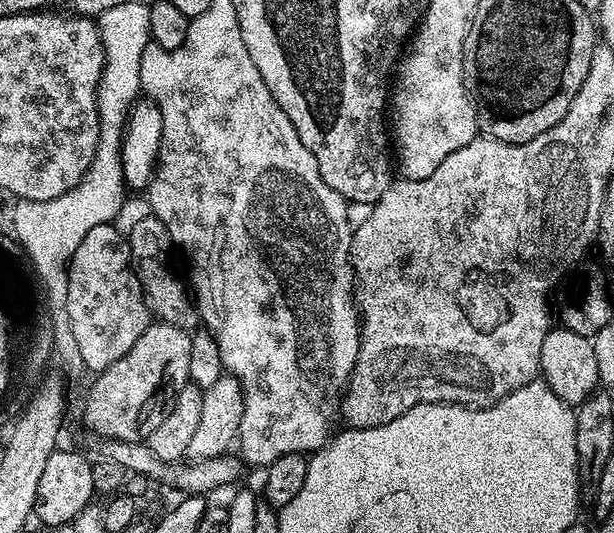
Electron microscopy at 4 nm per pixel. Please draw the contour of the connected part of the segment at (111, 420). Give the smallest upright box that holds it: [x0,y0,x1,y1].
[85,321,190,444]

